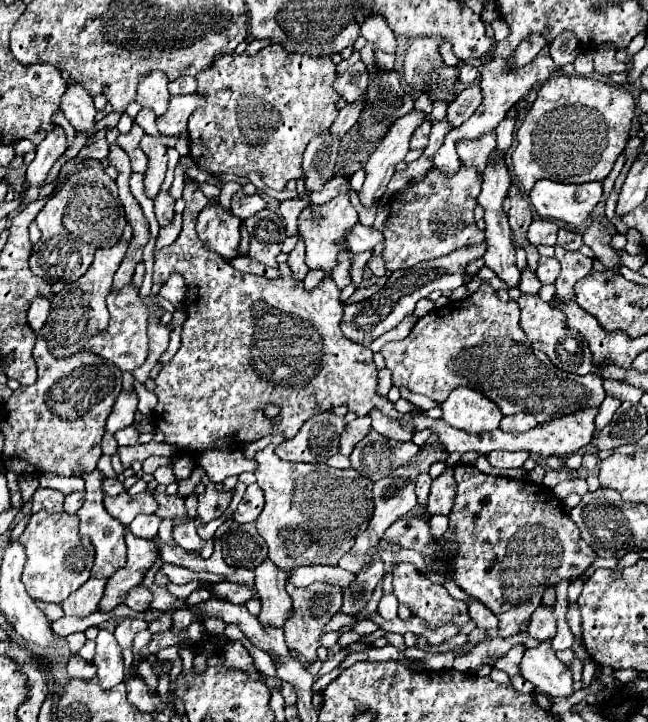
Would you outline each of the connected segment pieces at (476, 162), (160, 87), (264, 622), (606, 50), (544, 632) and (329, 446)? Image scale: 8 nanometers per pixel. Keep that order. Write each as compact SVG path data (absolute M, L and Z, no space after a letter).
M491 130L477 140L457 142L457 154L467 166L475 166L479 170L479 174L483 174L483 170L487 166L487 160L491 156L491 152L495 150L495 142L497 142L495 130Z
M151 72L141 78L137 86L137 102L141 106L151 108L157 116L167 110L171 94L167 92L167 76L163 72Z
M265 560L263 566L255 568L255 588L261 600L261 612L257 620L263 628L281 628L291 616L291 598L285 592L287 574L277 568L271 560Z
M599 46L599 50L593 52L593 64L595 64L595 74L599 76L609 76L613 73L625 73L626 63L615 60L615 46Z
M541 604L533 616L531 616L531 622L529 622L529 628L527 632L537 638L539 642L541 640L547 640L547 638L553 638L555 632L557 632L557 620L553 616L553 606L545 606Z
M333 412L315 414L295 434L277 446L275 454L289 462L327 462L339 452L339 438L347 430L347 422Z

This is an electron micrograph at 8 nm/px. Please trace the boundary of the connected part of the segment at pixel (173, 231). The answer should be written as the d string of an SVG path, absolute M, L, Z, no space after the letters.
M175 216L171 224L163 226L163 228L159 230L159 236L157 236L159 242L155 244L155 250L163 248L163 246L167 246L167 244L171 244L171 242L175 242L175 238L179 236L179 226L181 226L181 216Z

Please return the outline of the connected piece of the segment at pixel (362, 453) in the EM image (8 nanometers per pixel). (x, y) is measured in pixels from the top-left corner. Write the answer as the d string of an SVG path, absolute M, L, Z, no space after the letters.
M369 432L351 452L351 468L377 482L379 478L391 474L395 468L411 462L419 452L419 446L413 442L395 442L387 440L377 432Z

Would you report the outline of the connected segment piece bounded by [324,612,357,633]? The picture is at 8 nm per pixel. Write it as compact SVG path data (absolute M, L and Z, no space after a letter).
M339 612L335 616L333 616L333 618L331 618L331 620L327 623L324 628L324 632L327 633L338 631L342 626L355 622L355 618L357 618L355 614L349 615L341 614L341 612Z

